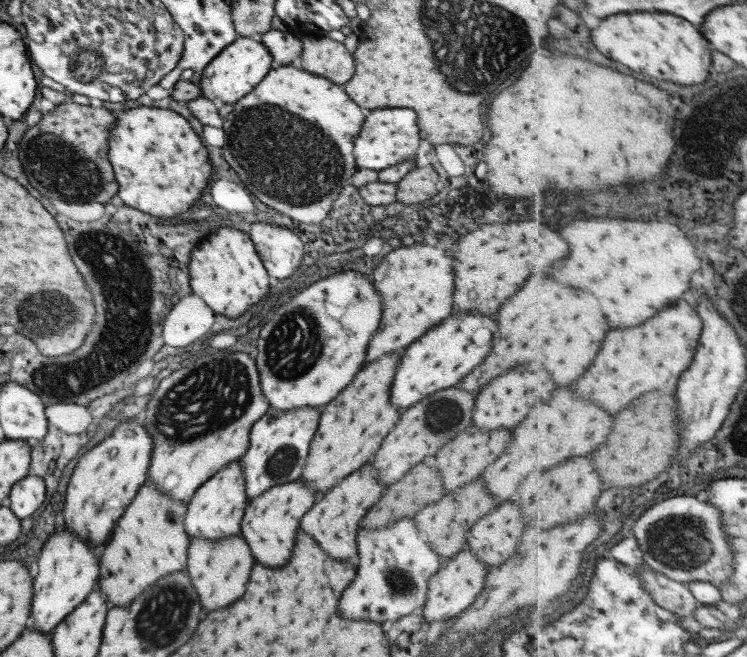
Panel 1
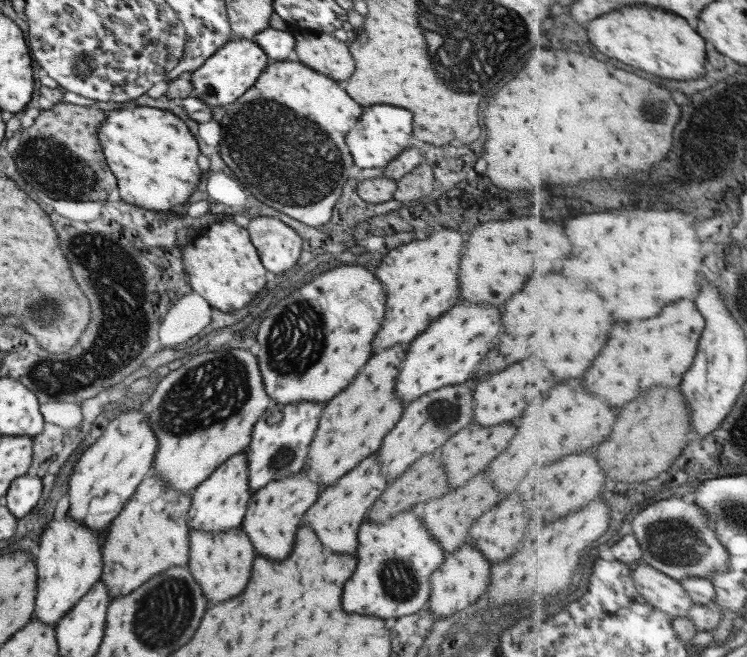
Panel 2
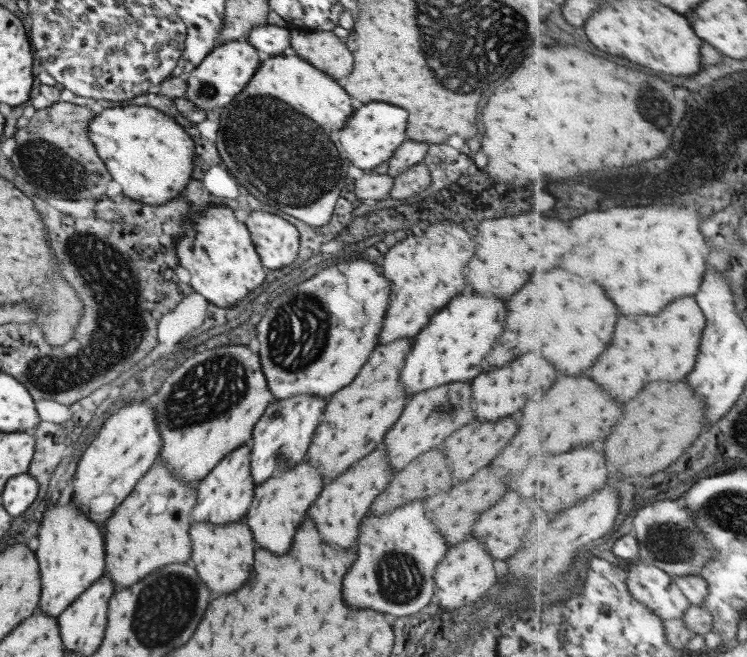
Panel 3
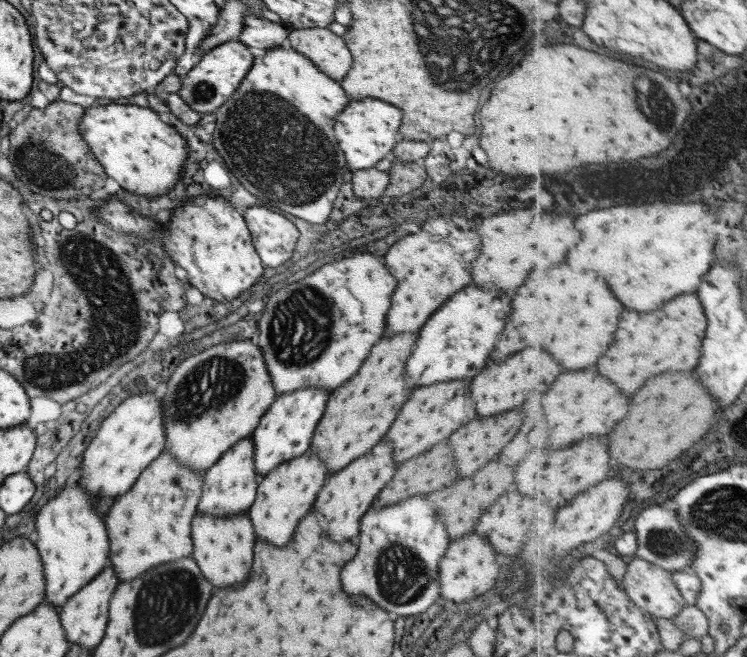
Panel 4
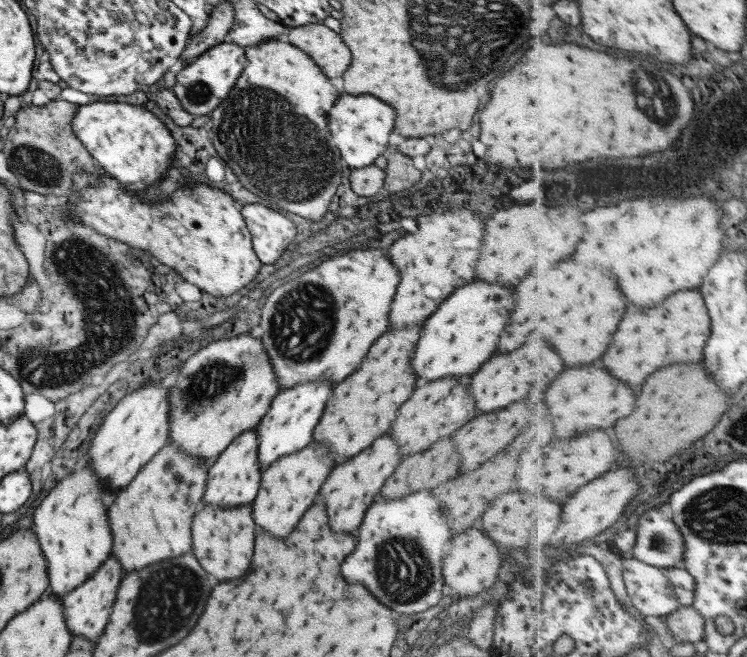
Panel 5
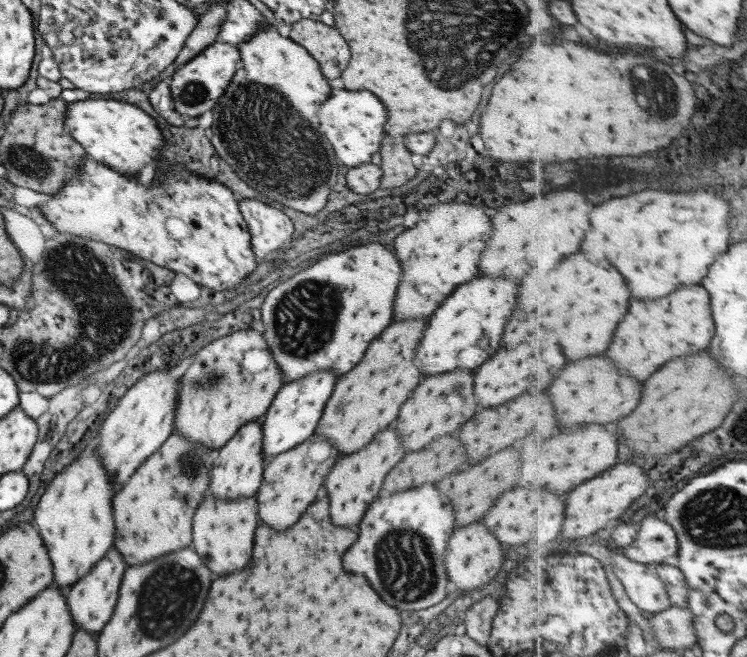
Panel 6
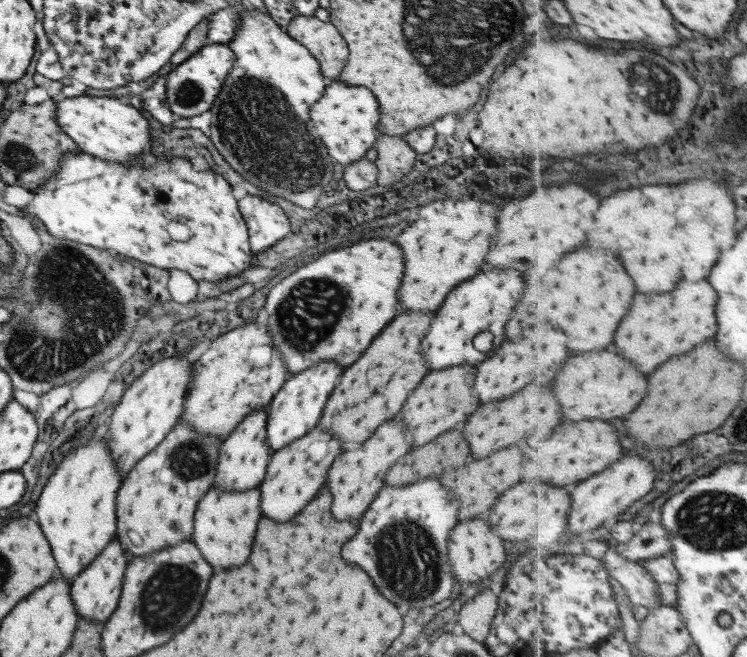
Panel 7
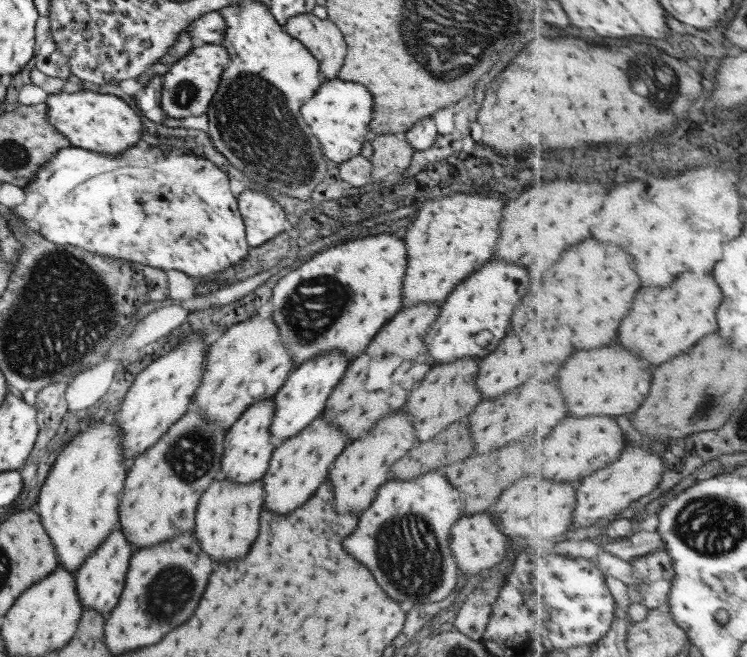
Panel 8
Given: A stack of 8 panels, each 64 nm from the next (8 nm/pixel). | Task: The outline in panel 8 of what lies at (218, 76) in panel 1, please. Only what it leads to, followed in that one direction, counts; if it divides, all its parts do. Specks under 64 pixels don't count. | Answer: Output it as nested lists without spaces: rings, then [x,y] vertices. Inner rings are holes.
[[[199,44],[162,75],[162,110],[170,118],[188,118],[206,114],[219,87],[222,71],[230,64],[229,53],[221,45]]]

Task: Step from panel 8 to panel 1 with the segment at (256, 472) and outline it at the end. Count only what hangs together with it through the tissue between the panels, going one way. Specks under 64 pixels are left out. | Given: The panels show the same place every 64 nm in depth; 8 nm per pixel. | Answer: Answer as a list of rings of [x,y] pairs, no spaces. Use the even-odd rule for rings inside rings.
[[[241,458],[228,463],[220,471],[215,472],[196,492],[187,504],[187,513],[184,516],[184,528],[190,538],[196,540],[210,540],[218,542],[226,540],[232,535],[241,535],[241,522],[249,502],[245,491],[245,474]]]

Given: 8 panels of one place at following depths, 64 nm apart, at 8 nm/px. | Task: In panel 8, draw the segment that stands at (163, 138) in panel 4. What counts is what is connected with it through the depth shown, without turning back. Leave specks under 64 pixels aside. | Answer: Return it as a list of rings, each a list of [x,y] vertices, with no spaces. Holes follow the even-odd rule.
[[[82,89],[78,92],[60,91],[49,94],[47,119],[71,142],[72,146],[101,152],[103,155],[121,155],[134,144],[142,142],[143,124],[140,117],[124,100],[110,94]]]

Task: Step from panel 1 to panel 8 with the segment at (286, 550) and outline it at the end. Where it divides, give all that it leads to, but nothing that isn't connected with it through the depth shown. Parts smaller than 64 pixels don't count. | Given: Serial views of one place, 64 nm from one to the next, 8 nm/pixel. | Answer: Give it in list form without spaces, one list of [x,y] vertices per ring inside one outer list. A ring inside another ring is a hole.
[[[324,414],[314,419],[308,427],[302,429],[296,436],[290,437],[276,445],[273,450],[269,467],[263,476],[264,490],[266,490],[266,508],[278,514],[288,514],[302,506],[316,488],[326,480],[330,466],[334,464],[336,456],[344,450],[346,436],[330,426],[324,420]]]

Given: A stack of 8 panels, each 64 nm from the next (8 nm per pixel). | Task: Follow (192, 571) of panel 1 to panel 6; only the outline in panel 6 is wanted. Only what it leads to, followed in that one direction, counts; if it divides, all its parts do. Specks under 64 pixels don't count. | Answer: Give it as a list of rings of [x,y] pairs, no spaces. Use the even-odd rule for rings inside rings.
[[[207,494],[198,505],[193,518],[191,547],[198,550],[202,562],[216,574],[230,574],[242,570],[252,558],[254,534],[258,528],[257,496],[241,499],[215,499]]]

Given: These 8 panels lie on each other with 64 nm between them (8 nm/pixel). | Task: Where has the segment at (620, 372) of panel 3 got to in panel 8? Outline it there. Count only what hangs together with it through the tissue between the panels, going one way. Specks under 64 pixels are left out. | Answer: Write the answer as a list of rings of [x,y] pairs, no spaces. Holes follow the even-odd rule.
[[[684,272],[682,280],[678,280],[674,288],[642,288],[634,304],[634,312],[624,320],[620,334],[622,344],[634,352],[640,350],[638,354],[652,364],[670,362],[680,352],[696,346],[704,336],[720,330],[718,308],[724,298],[726,294],[714,274],[696,276],[692,272]]]

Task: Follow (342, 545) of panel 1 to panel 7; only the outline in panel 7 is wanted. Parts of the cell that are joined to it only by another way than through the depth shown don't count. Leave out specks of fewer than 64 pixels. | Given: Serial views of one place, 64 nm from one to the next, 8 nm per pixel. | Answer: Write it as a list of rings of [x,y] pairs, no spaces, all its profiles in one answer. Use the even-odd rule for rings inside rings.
[[[392,418],[386,424],[382,424],[382,428],[376,428],[374,436],[370,436],[370,440],[366,440],[362,446],[340,454],[334,460],[328,472],[328,480],[326,480],[330,492],[334,494],[334,502],[332,502],[334,518],[336,520],[348,520],[348,518],[358,520],[385,484],[384,478],[386,478],[388,468],[398,458],[402,458],[408,450],[410,450],[410,442],[406,440],[406,426],[402,424],[402,420]]]

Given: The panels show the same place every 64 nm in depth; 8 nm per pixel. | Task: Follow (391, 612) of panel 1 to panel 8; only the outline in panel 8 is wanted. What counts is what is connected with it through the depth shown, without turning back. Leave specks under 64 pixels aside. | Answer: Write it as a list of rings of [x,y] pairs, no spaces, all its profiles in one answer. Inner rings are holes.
[[[440,470],[410,480],[388,479],[378,489],[370,508],[362,512],[358,528],[344,540],[344,550],[374,572],[382,590],[400,604],[440,602],[458,584],[458,566],[448,538],[460,514],[462,496]]]

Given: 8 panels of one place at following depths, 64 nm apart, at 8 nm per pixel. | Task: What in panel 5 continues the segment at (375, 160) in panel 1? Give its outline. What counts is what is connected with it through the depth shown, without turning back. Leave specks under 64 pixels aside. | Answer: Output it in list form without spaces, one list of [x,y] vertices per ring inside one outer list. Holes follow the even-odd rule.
[[[342,92],[338,103],[327,112],[327,127],[348,170],[374,165],[374,160],[384,154],[389,145],[388,136],[393,132],[394,118],[394,110],[382,100],[368,94],[350,96]]]

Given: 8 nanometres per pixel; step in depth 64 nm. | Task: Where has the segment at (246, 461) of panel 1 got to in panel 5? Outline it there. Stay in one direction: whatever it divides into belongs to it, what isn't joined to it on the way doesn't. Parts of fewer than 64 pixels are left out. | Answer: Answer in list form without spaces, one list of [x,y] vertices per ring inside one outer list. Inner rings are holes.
[[[328,379],[306,381],[279,391],[267,413],[256,426],[259,438],[258,458],[262,470],[281,456],[300,451],[312,440],[312,434],[320,422],[320,416],[324,414],[330,394],[332,394],[332,384],[328,382]]]

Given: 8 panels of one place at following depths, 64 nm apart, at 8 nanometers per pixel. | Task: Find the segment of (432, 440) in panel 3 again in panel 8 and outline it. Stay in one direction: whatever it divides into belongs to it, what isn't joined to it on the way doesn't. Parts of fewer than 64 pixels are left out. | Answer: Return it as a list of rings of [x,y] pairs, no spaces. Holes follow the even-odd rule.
[[[466,358],[456,360],[454,364],[440,364],[432,368],[426,378],[410,392],[410,398],[404,406],[408,414],[412,414],[412,422],[416,428],[416,436],[420,440],[434,438],[440,430],[444,430],[448,424],[460,420],[462,416],[470,414],[478,402],[484,400],[484,396],[476,390],[476,374],[478,372],[478,358]]]

